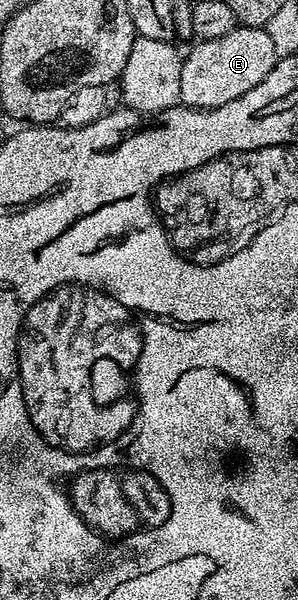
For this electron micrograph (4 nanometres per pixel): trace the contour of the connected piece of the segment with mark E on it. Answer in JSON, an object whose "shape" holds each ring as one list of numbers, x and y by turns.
{"shape":[[237,25,223,37,201,39,195,45,189,55,183,56,180,103,185,107,217,107,242,97,242,93,250,93,274,69,278,58,274,41,270,41,270,33,263,27]]}

